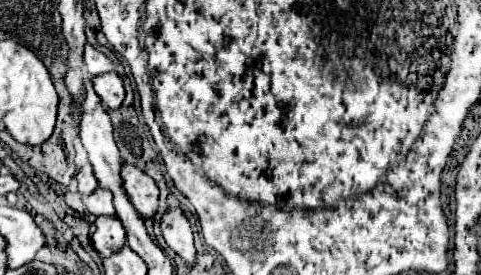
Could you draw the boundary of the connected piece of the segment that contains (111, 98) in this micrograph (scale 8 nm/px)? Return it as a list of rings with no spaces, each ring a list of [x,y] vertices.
[[[116,71],[92,77],[92,85],[94,85],[94,91],[102,99],[102,105],[106,105],[106,109],[118,109],[120,103],[124,101],[122,79],[118,77]]]

